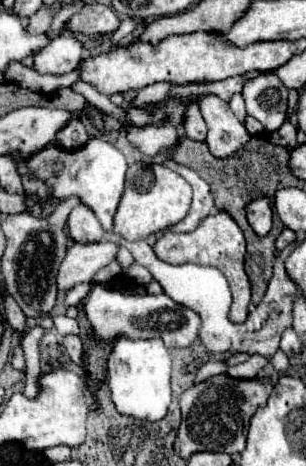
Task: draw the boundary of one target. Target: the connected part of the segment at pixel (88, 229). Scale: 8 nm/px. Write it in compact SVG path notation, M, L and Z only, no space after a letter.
M79 204L79 206L75 206L71 210L67 226L69 226L71 240L81 242L81 244L97 242L103 236L103 232L105 232L99 226L99 220L95 218L95 214L87 206L83 206L83 204Z

